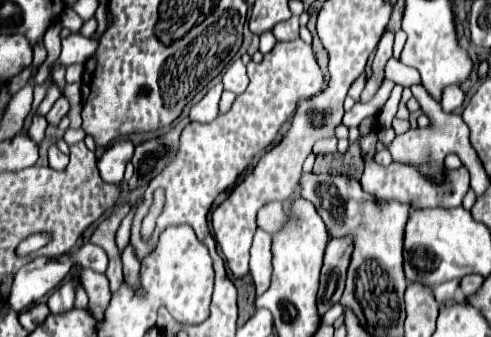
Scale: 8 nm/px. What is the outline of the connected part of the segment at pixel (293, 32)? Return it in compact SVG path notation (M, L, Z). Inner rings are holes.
M292 16L286 22L280 22L274 26L276 40L296 40L298 38L298 16Z

